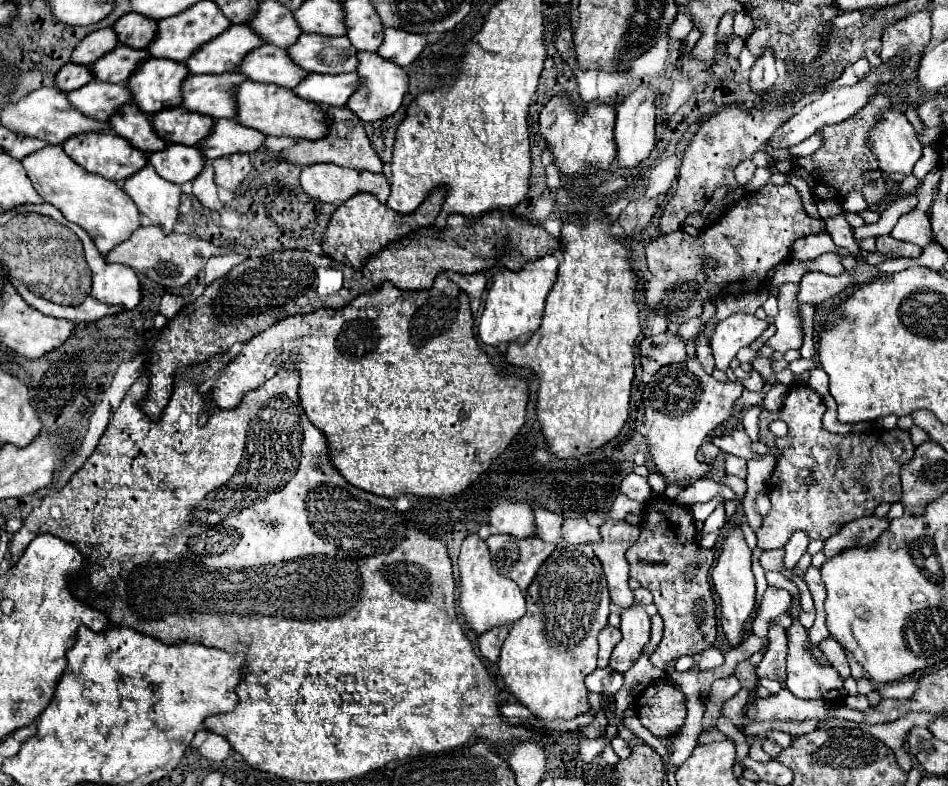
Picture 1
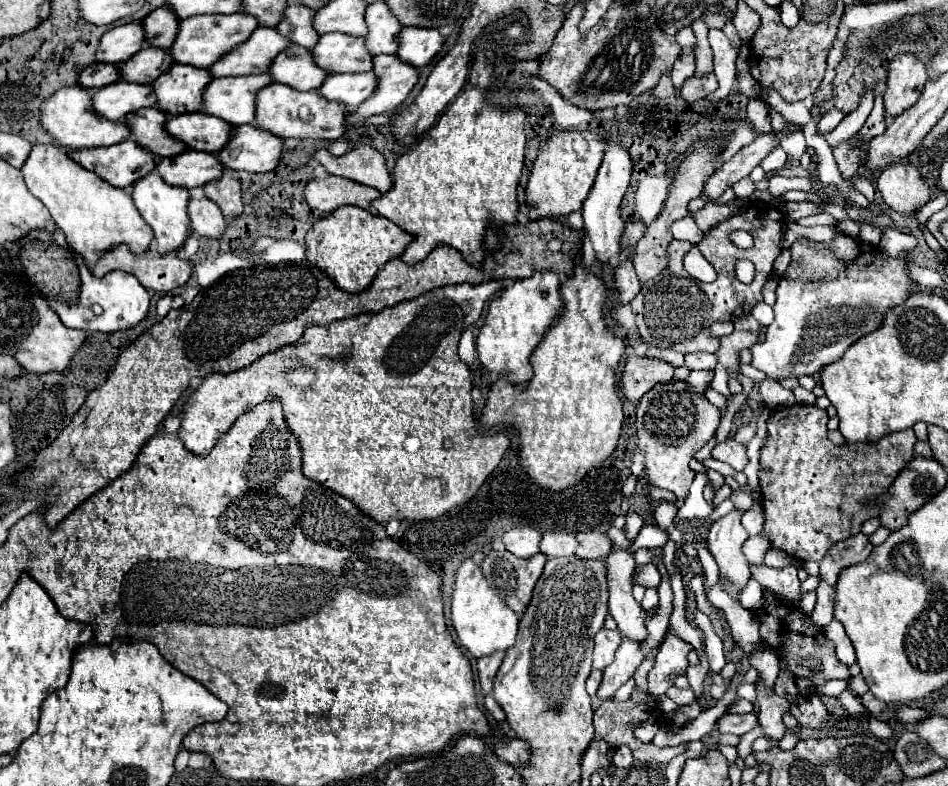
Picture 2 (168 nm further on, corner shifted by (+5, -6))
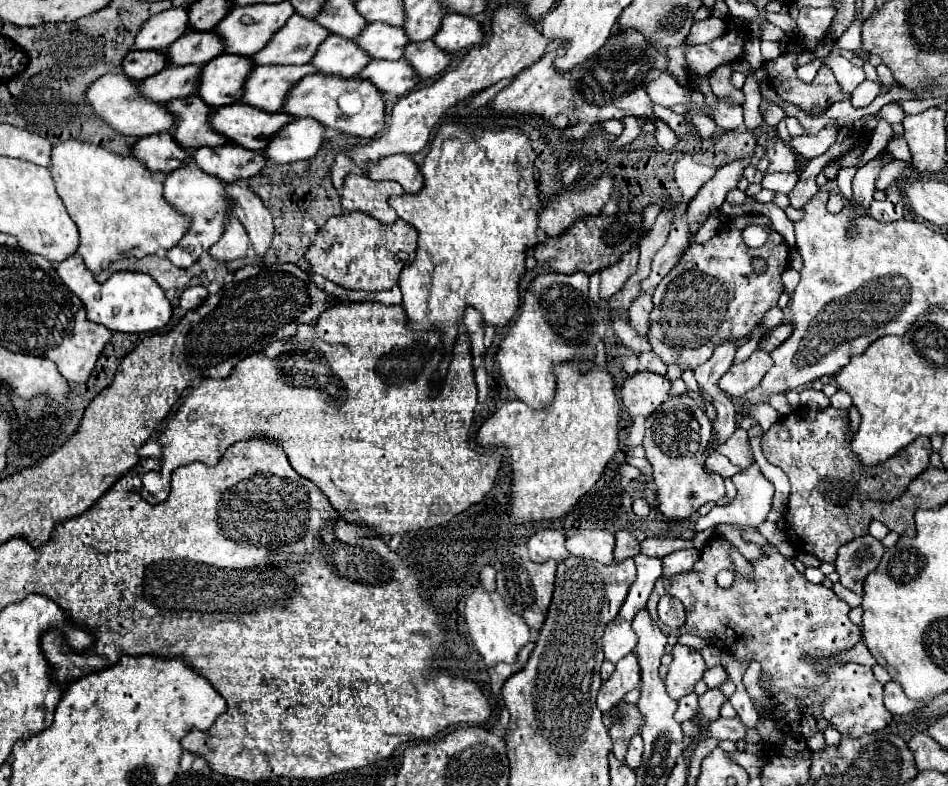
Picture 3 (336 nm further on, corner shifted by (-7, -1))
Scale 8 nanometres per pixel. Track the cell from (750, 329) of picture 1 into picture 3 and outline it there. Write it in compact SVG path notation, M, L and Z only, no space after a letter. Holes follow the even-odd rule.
M756 349L746 361L734 363L720 379L720 389L730 397L744 397L744 393L760 385L764 373L772 367L772 357L764 349Z

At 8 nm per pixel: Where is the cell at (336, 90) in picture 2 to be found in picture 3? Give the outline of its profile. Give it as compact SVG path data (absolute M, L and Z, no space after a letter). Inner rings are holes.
M370 61L358 79L372 81L374 87L386 97L402 97L418 85L418 77L414 69L404 61Z

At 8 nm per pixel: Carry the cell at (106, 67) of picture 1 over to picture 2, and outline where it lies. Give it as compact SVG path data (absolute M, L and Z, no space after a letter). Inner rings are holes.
M148 46L134 54L128 62L120 64L122 80L126 82L138 82L138 84L150 84L160 74L164 74L174 64L174 58L170 50Z

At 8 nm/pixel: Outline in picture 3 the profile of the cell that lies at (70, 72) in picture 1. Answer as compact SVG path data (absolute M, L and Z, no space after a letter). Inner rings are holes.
M130 51L124 57L122 69L124 69L126 77L130 77L134 81L142 81L142 79L162 71L164 65L166 65L166 59L164 59L164 53L160 53L160 51Z

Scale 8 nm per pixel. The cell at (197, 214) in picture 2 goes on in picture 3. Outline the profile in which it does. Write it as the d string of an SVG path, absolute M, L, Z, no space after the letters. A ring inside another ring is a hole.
M228 215L226 223L224 223L224 233L222 233L220 241L216 245L212 245L210 255L220 261L232 261L232 259L244 257L246 247L248 247L248 235L246 235L244 227L240 225L240 221L236 217Z

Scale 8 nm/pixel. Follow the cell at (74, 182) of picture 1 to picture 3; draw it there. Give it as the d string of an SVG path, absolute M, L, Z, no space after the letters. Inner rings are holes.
M64 141L52 147L50 153L50 165L48 171L52 173L56 193L64 201L72 221L78 225L80 231L80 245L78 253L82 255L86 267L98 275L100 271L108 269L112 261L118 261L122 257L146 257L154 255L158 251L168 251L174 247L182 235L188 229L188 219L176 213L162 197L162 179L154 173L150 173L142 163L138 163L132 157L122 157L116 153L110 153L106 149L100 149L92 143L84 141Z

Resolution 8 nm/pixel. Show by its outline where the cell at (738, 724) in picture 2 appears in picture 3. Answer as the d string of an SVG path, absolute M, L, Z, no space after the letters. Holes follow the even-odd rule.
M718 717L716 721L710 723L708 727L708 733L710 737L714 739L730 739L730 741L740 741L746 737L746 731L748 727L740 721L740 717L732 717L732 719L726 719L726 717Z

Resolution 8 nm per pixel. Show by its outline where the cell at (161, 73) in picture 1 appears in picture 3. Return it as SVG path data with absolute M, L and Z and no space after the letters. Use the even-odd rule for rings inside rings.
M220 55L212 61L204 63L198 77L196 95L210 107L218 109L224 105L232 105L240 101L242 85L254 69L252 61L240 55Z

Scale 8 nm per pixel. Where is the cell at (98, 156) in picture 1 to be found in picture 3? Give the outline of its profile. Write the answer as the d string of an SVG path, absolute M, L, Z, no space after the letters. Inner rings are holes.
M156 133L142 137L130 147L130 153L152 173L174 171L182 167L182 163L190 155L188 151L180 149L180 145L176 145L170 133Z

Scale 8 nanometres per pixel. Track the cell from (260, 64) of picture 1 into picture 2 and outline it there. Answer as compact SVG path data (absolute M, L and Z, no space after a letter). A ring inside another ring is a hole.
M290 46L268 68L274 82L286 84L294 90L316 90L330 76L328 70L314 62L314 52L302 46Z

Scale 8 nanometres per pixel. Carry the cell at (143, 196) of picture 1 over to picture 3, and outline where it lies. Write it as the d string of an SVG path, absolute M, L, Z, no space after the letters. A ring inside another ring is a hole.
M182 165L180 169L168 173L166 181L164 181L164 199L184 217L190 219L190 227L184 233L184 237L180 239L178 245L174 245L172 249L168 249L166 257L176 265L176 267L190 267L194 261L198 261L198 257L202 255L202 251L208 251L218 239L220 233L224 231L224 217L230 211L226 193L224 193L224 183L216 177L208 177L208 173L202 173L198 167L194 165Z

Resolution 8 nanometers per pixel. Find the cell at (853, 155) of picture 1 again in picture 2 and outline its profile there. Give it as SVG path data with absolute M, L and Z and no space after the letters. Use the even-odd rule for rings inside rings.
M842 142L838 148L834 148L834 158L838 164L840 176L844 180L850 180L858 172L860 164L864 162L864 150L854 150L848 142Z

